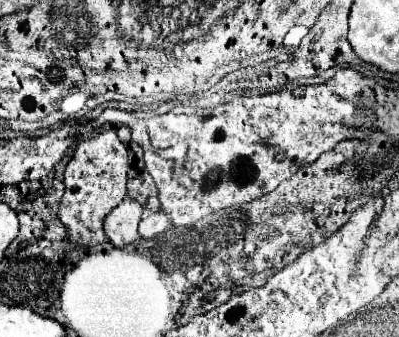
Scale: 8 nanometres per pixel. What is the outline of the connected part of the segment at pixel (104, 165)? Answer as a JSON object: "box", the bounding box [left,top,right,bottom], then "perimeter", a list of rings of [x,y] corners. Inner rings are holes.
{"box":[58,131,128,247],"perimeter":[[[102,131],[78,141],[74,157],[64,171],[66,193],[58,209],[58,217],[66,225],[70,241],[82,247],[108,241],[102,231],[102,221],[126,196],[126,171],[128,151],[114,131]]]}

